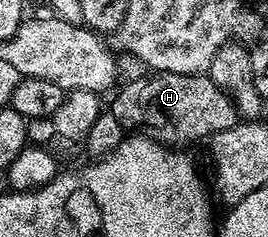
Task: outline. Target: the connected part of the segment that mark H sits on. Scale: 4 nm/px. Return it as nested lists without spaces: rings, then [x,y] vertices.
[[[153,72],[151,75],[152,77],[140,77],[137,79],[137,81],[128,81],[125,83],[124,86],[121,84],[119,86],[120,94],[117,95],[116,98],[112,101],[112,113],[114,116],[117,117],[118,120],[121,121],[124,125],[129,125],[129,130],[132,131],[150,131],[151,136],[155,138],[155,140],[161,142],[161,143],[169,143],[172,145],[175,145],[174,143],[178,144],[175,146],[183,146],[180,145],[183,143],[183,141],[198,141],[202,137],[204,139],[211,138],[212,134],[214,133],[221,133],[222,131],[226,131],[230,127],[234,127],[238,123],[238,114],[236,111],[236,105],[232,101],[231,97],[228,96],[227,93],[224,92],[224,90],[219,89],[219,87],[208,78],[207,75],[204,73],[157,73]]]

